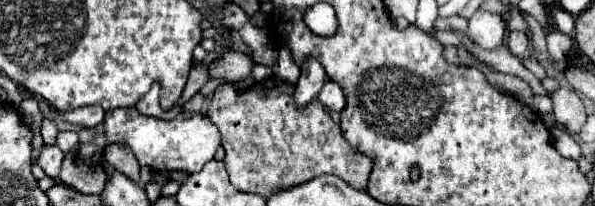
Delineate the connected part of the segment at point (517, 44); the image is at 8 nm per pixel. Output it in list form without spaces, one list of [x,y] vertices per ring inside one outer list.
[[[511,31],[507,45],[509,45],[509,51],[519,59],[523,59],[529,54],[529,40],[526,34],[521,33],[521,31]]]

